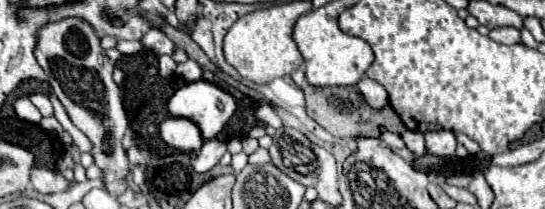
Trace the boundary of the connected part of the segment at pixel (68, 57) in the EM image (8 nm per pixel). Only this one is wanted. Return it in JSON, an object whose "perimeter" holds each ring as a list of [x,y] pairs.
{"perimeter":[[[64,17],[60,21],[46,23],[38,31],[38,41],[34,47],[38,65],[46,73],[54,95],[64,105],[72,123],[92,141],[94,163],[104,169],[104,175],[112,171],[114,175],[106,181],[110,193],[124,193],[128,157],[122,149],[122,137],[128,127],[126,111],[120,99],[120,87],[112,79],[114,63],[108,59],[106,51],[100,47],[100,39],[92,25],[80,17]]]}

